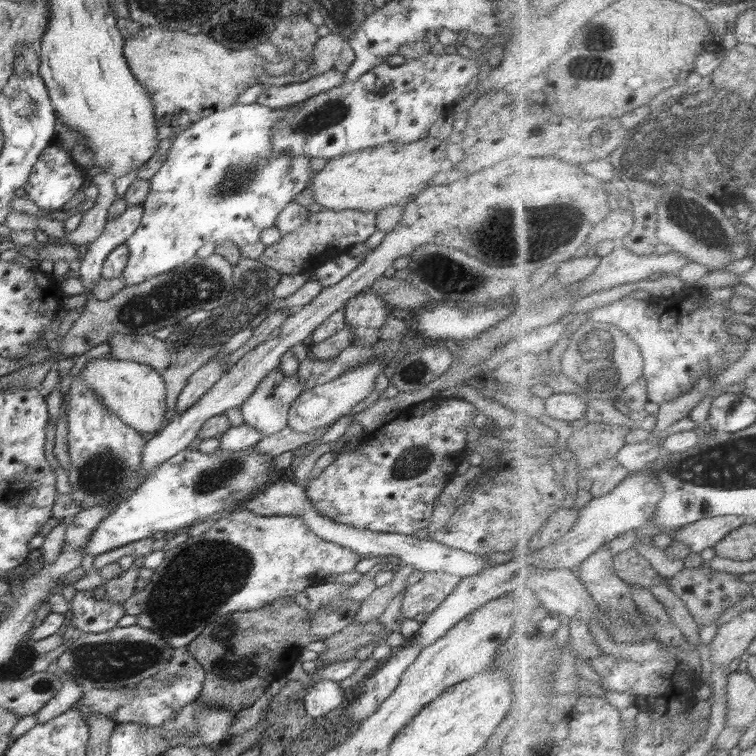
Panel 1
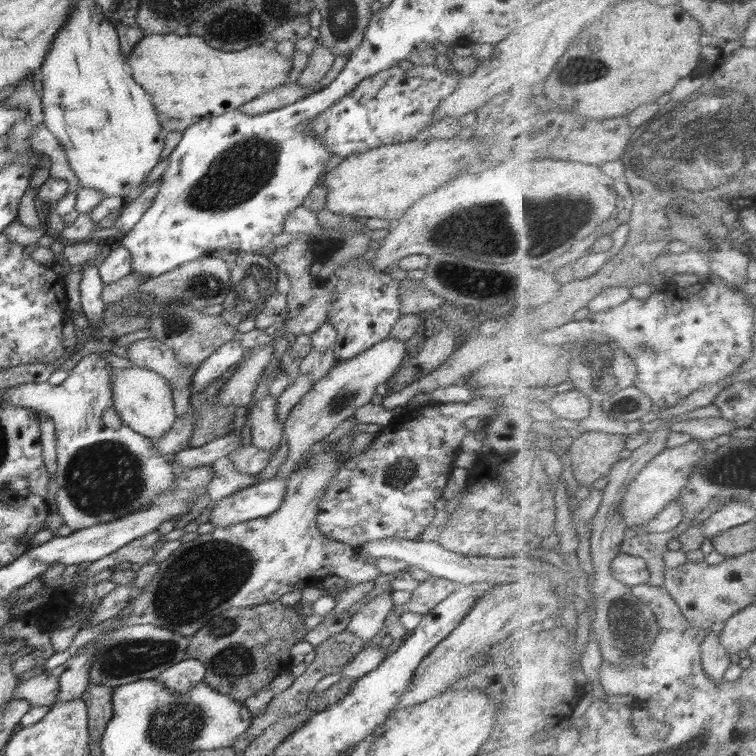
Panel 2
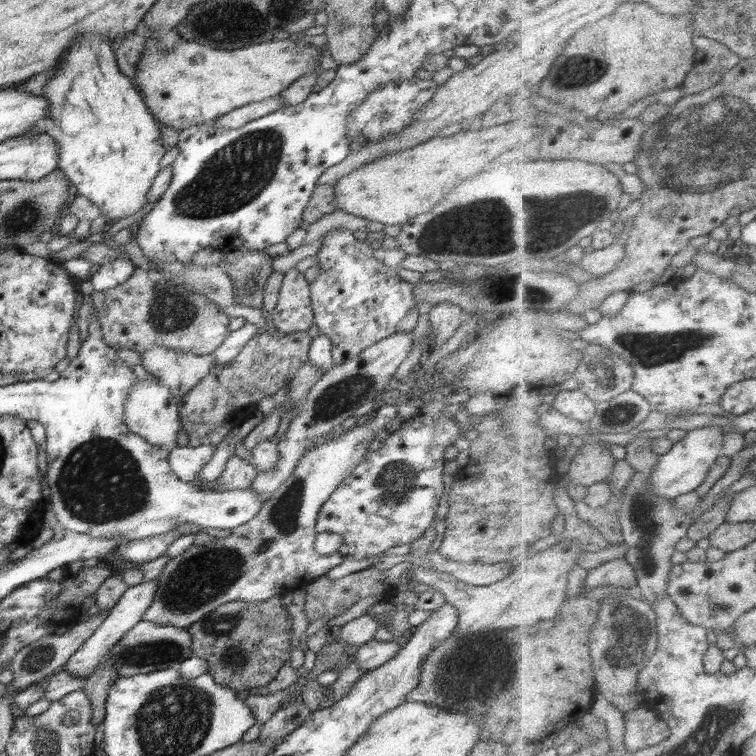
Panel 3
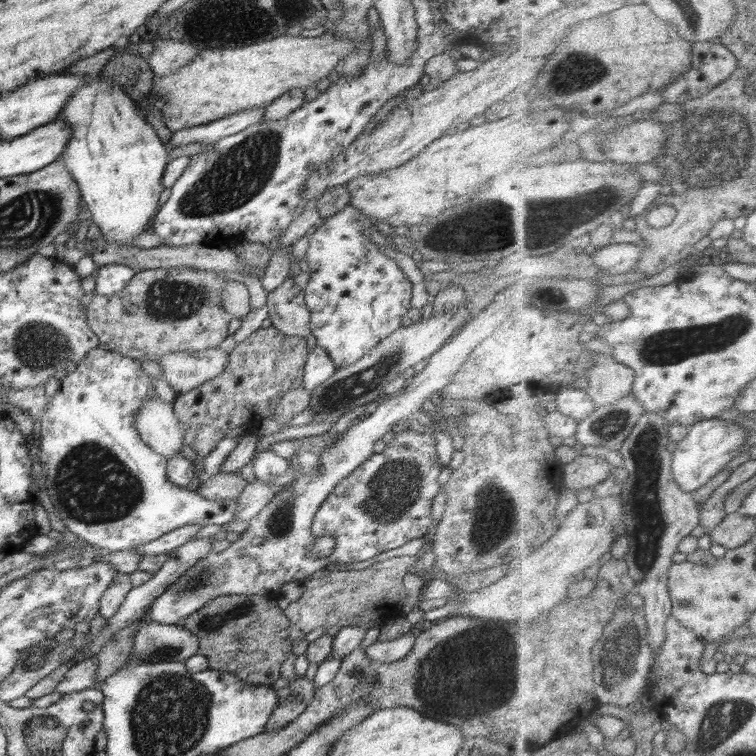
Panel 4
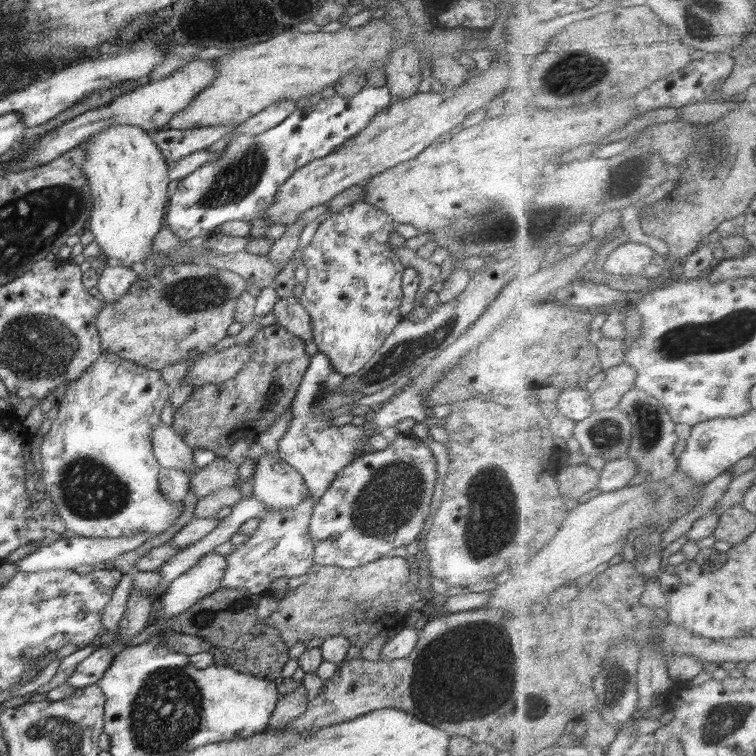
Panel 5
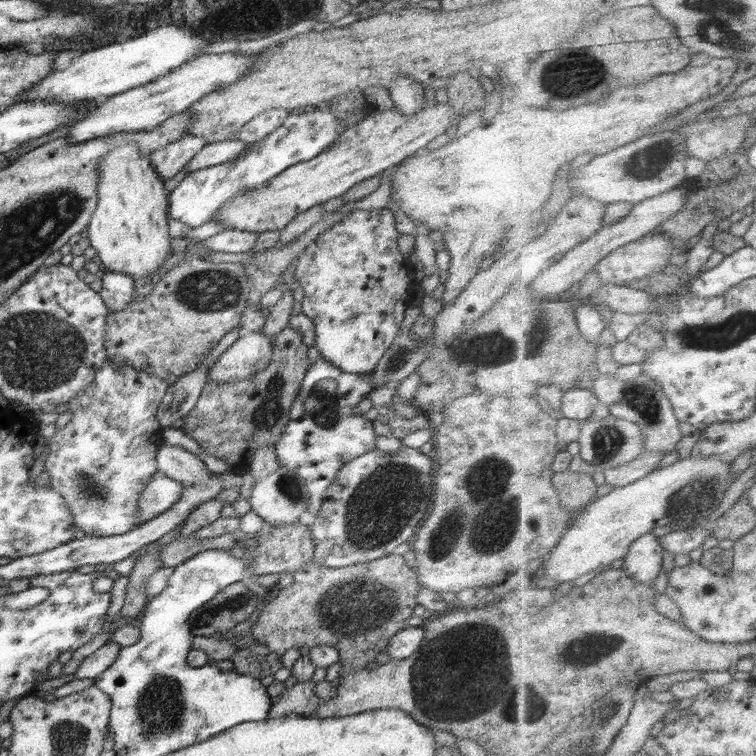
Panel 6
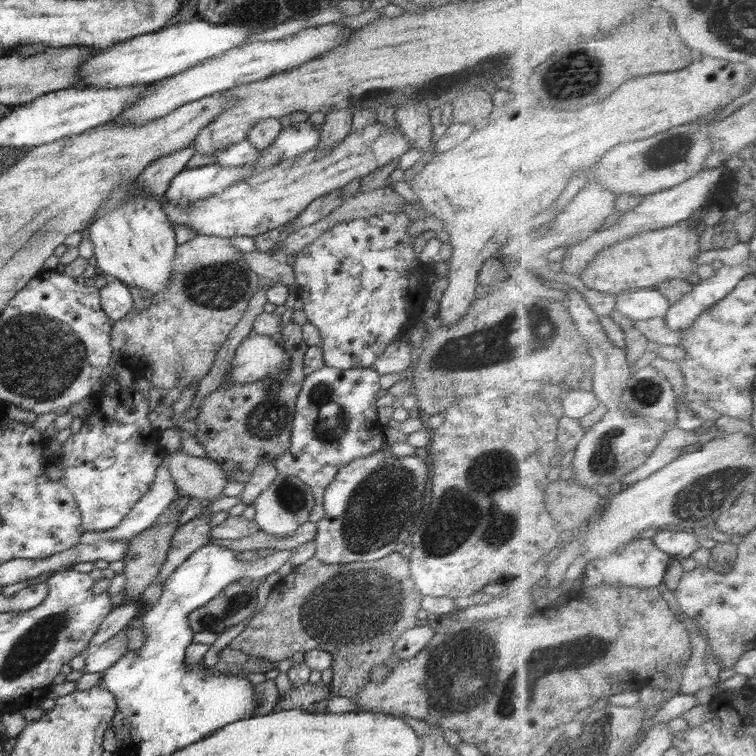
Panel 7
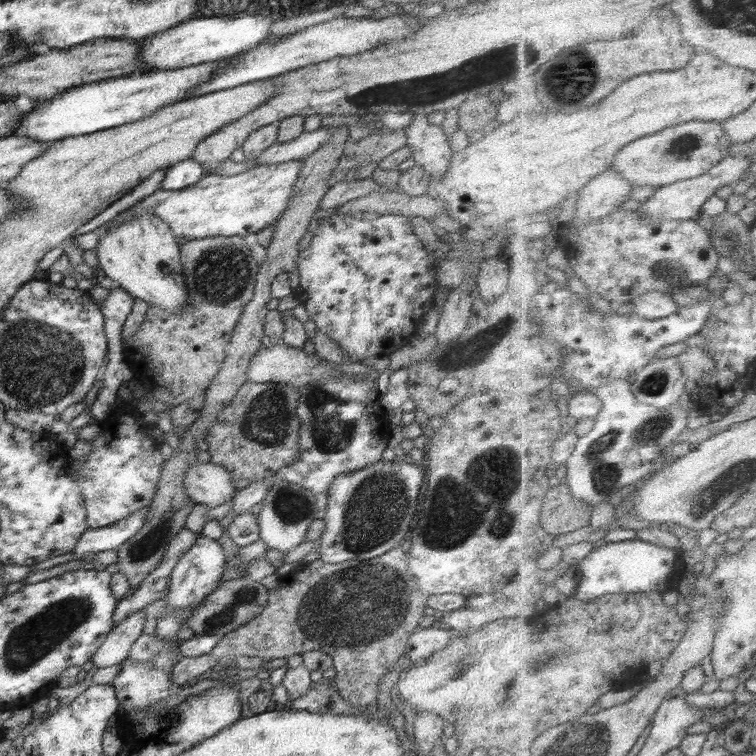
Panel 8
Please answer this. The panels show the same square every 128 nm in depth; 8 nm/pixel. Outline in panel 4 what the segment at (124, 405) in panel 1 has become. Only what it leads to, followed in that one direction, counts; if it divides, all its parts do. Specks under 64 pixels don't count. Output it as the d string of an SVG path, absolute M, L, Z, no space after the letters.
M156 394L156 397L144 401L134 419L134 426L142 440L154 452L166 457L166 460L180 453L185 443L182 427L178 424L178 417L172 406Z

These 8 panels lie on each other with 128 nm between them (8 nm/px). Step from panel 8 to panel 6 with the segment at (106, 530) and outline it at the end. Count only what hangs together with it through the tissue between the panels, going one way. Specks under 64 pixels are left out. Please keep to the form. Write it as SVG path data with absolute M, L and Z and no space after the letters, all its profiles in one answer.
M158 471L142 491L139 499L141 520L147 522L170 509L183 496L182 483Z

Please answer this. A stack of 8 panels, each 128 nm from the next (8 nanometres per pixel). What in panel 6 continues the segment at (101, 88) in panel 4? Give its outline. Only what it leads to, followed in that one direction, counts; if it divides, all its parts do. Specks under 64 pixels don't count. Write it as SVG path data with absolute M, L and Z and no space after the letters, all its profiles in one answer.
M130 143L110 150L97 163L100 170L97 188L97 207L86 228L92 248L102 262L102 271L124 273L128 277L148 276L163 266L172 250L172 238L168 232L168 191L164 190L164 181L156 173L151 164L150 156L140 153L139 145Z

